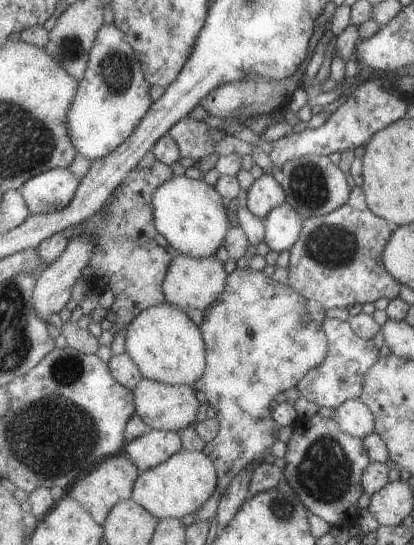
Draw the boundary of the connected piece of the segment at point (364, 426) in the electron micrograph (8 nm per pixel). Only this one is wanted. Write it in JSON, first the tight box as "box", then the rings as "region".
{"box":[333,398,376,438],"region":[[[360,398],[346,400],[335,409],[333,420],[351,436],[365,438],[375,433],[376,417]]]}

